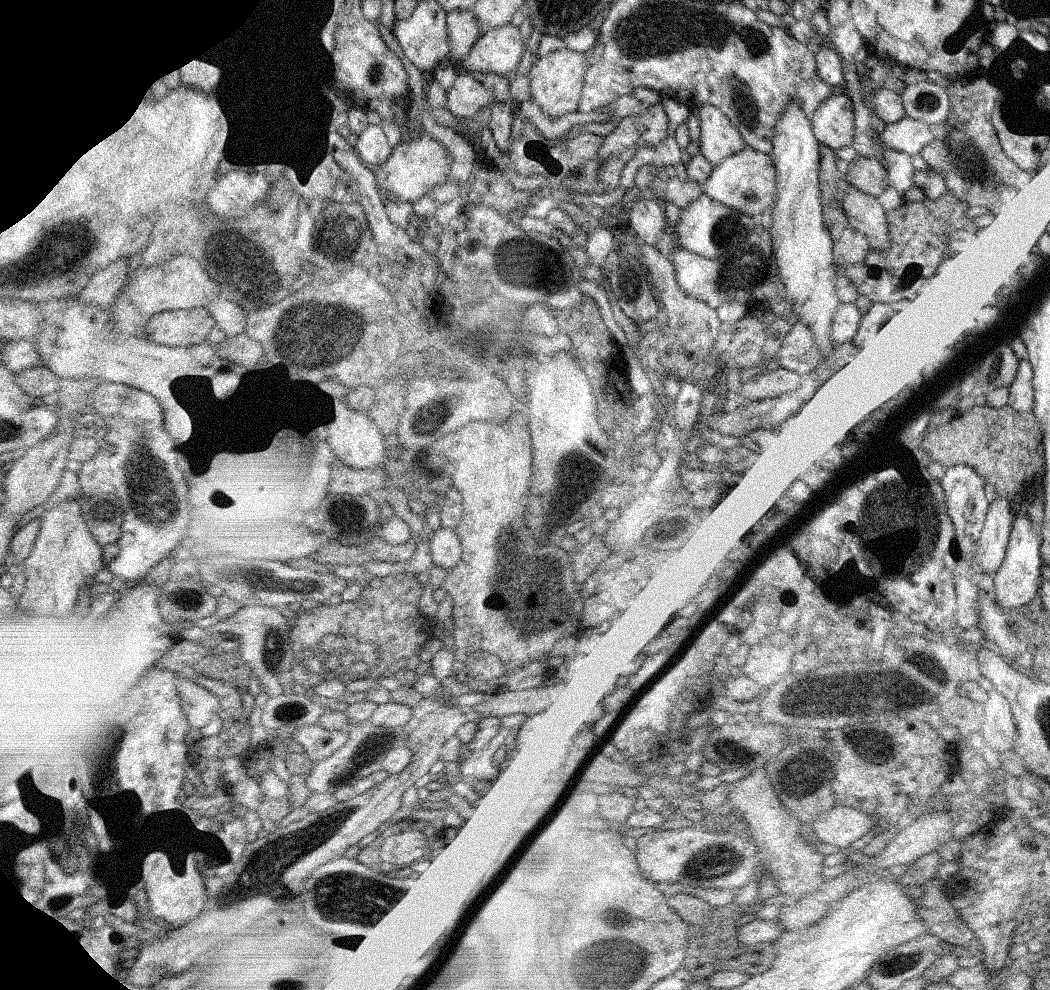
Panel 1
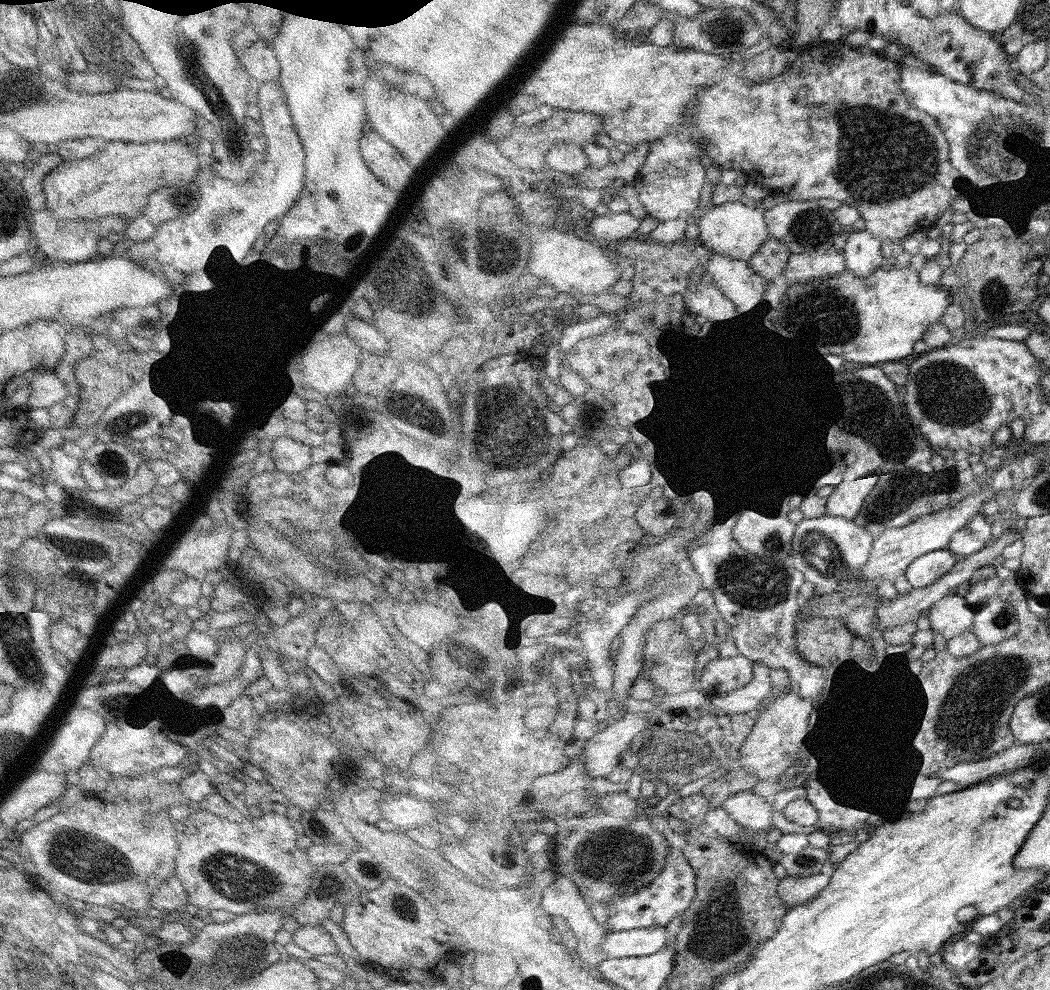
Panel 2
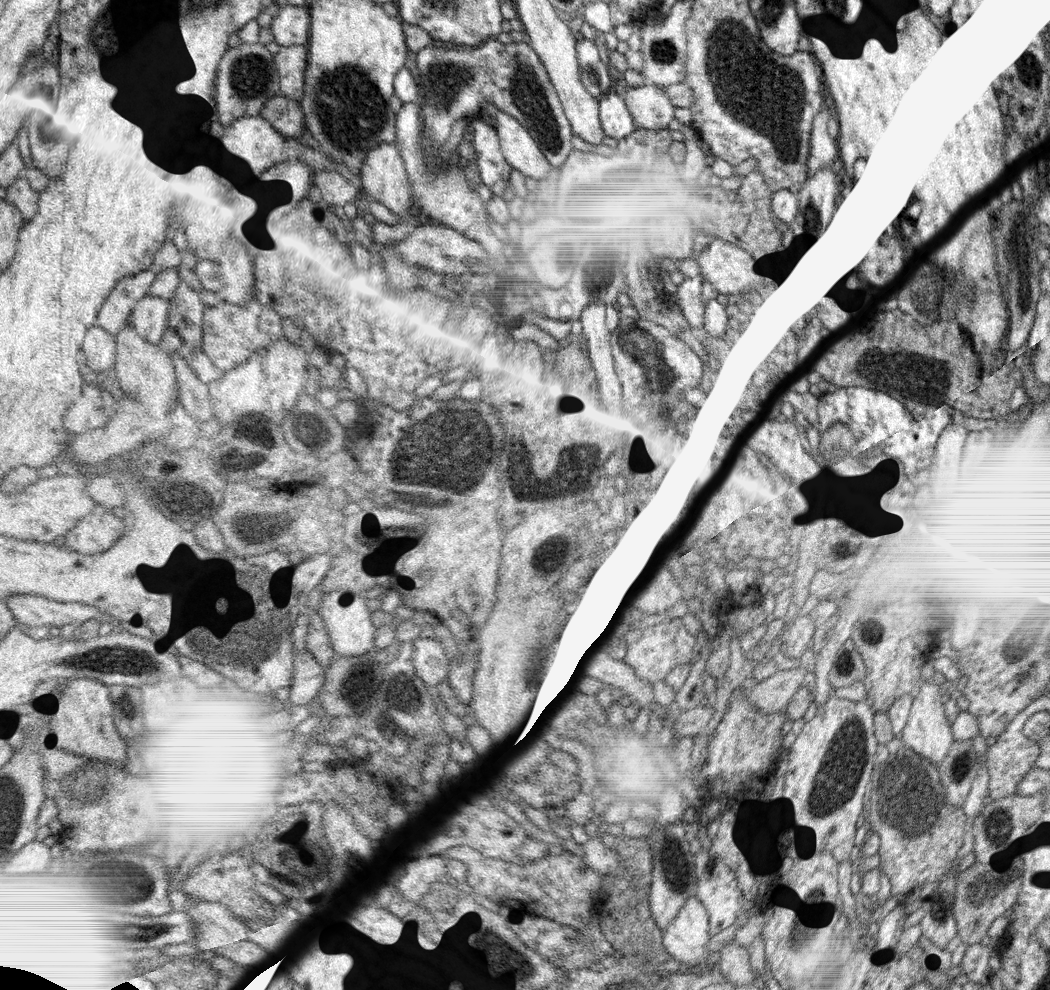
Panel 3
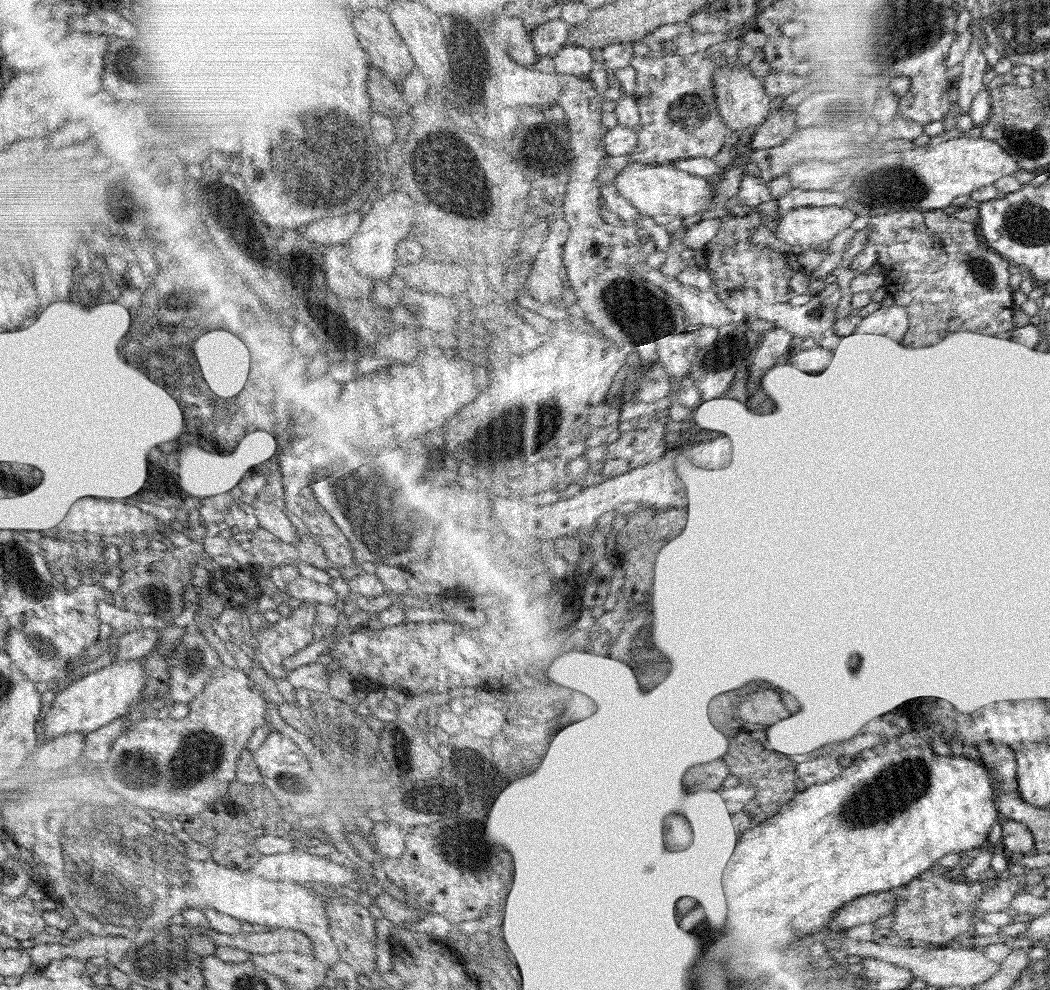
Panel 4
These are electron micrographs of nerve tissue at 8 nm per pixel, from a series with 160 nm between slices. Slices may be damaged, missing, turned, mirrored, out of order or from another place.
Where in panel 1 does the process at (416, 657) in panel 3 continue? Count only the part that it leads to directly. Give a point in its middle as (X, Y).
(445, 550)

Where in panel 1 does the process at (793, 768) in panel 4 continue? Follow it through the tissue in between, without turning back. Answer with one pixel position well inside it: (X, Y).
(1007, 447)

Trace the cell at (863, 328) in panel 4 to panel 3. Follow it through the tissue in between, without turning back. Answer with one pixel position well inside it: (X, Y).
(520, 148)

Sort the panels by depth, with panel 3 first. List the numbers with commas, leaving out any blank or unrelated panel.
3, 2, 1, 4

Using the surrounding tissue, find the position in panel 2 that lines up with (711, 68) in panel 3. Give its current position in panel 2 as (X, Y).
(993, 657)

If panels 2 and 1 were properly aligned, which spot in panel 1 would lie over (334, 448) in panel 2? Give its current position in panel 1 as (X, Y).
(443, 505)

